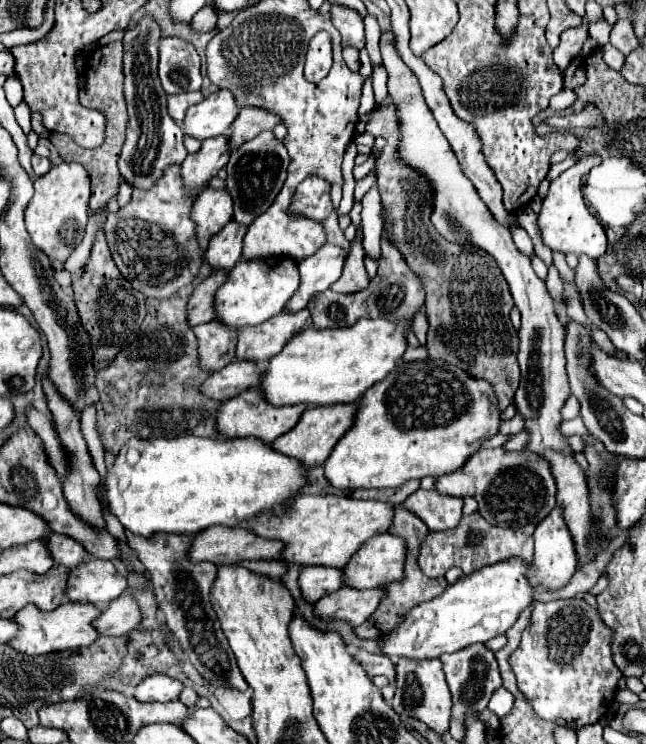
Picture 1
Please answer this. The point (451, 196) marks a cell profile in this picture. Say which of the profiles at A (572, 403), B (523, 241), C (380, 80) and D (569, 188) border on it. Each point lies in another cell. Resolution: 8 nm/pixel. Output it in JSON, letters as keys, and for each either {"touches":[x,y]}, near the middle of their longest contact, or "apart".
{"A":{"touches":[561,408]},"B":{"touches":[516,244]},"C":{"touches":[387,81]},"D":"apart"}

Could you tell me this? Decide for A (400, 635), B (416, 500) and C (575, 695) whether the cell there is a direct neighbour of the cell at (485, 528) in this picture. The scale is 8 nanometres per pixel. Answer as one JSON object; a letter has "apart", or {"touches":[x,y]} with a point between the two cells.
{"A":{"touches":[497,562]},"B":{"touches":[449,528]},"C":"apart"}

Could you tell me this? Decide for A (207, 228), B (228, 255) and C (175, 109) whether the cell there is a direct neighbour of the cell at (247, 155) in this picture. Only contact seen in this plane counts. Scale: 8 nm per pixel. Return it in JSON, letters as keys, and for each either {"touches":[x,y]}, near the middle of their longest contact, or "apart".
{"A":{"touches":[232,201]},"B":{"touches":[240,222]},"C":"apart"}

